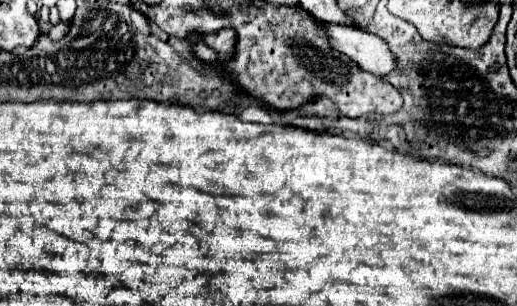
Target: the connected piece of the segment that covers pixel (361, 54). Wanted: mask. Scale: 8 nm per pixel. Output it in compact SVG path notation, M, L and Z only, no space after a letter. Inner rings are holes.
M327 25L331 47L345 53L351 61L355 61L361 69L375 73L377 77L387 77L397 69L397 57L391 53L387 41L377 35L347 27L347 25Z

